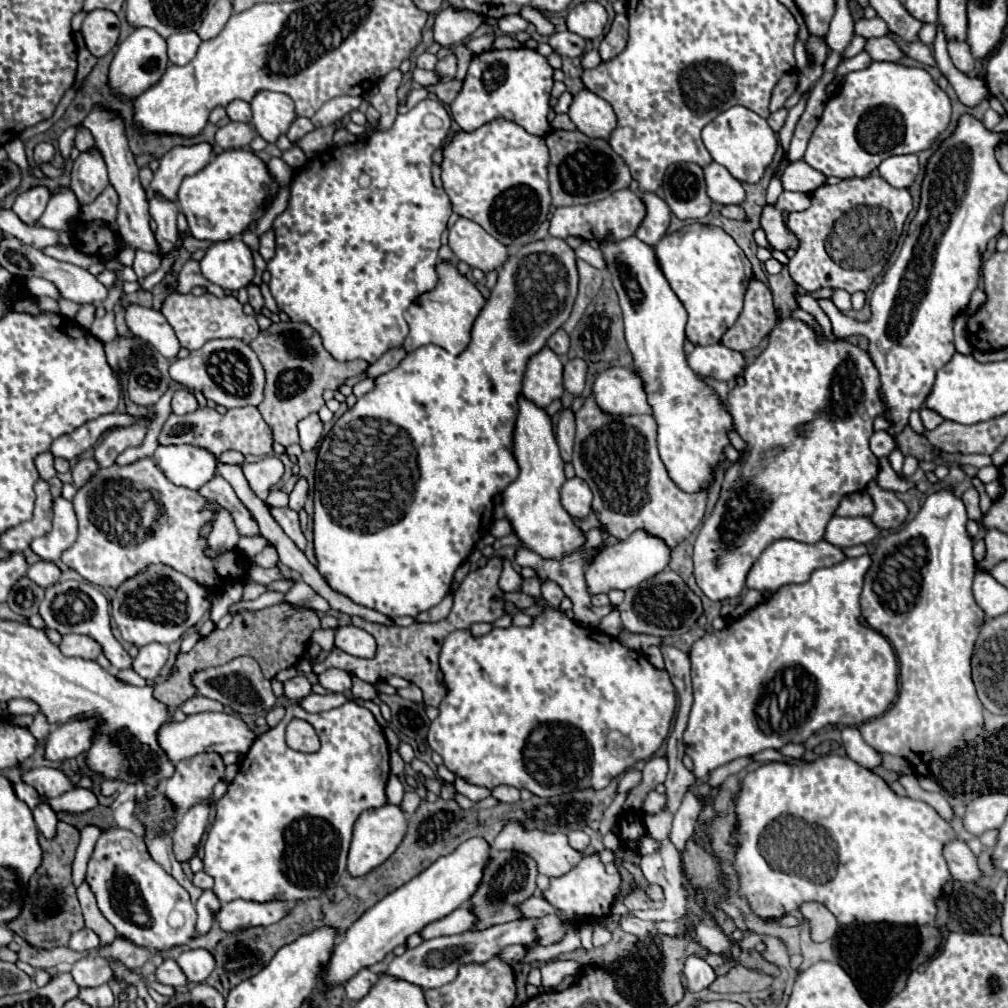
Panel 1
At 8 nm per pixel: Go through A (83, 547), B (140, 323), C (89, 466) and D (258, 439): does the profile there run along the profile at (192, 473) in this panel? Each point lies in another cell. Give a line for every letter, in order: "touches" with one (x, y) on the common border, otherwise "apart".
A: touches (169, 479)
B: apart
C: apart
D: touches (190, 445)

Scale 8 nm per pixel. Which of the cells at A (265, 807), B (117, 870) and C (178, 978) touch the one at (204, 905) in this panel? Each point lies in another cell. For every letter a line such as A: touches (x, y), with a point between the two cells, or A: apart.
A: touches (216, 896)
B: touches (195, 920)
C: apart

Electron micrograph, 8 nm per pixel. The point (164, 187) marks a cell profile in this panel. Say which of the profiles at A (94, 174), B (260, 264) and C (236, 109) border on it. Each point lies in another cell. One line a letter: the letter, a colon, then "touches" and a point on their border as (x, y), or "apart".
A: apart
B: apart
C: apart

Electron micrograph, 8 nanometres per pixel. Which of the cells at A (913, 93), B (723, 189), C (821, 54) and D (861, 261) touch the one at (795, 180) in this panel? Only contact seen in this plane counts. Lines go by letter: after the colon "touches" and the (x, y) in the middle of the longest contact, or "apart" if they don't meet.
A: touches (814, 167)
B: apart
C: apart
D: touches (817, 188)

